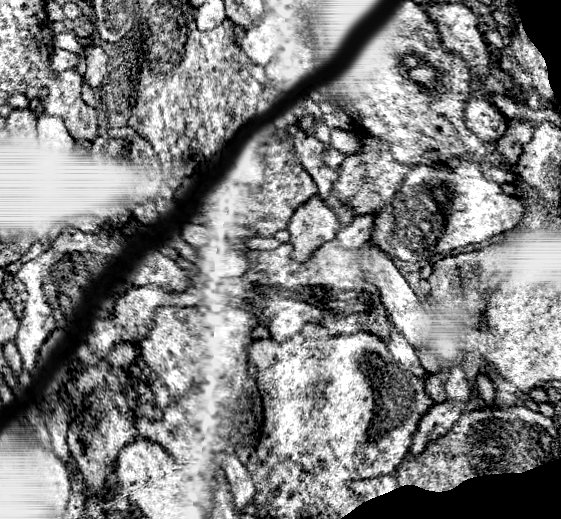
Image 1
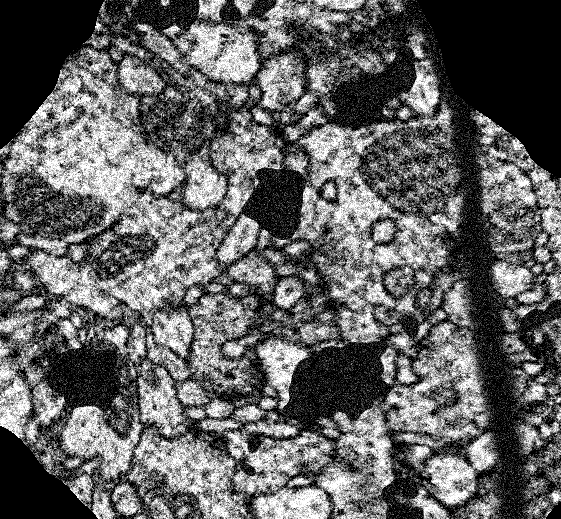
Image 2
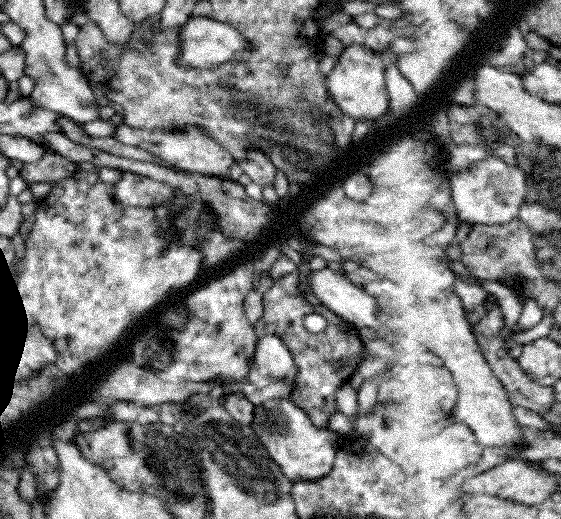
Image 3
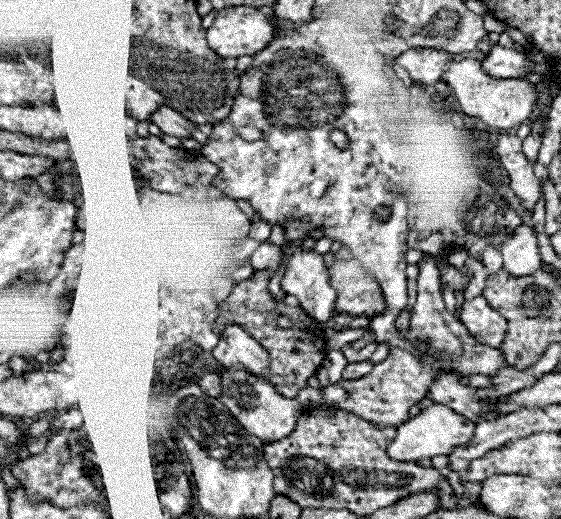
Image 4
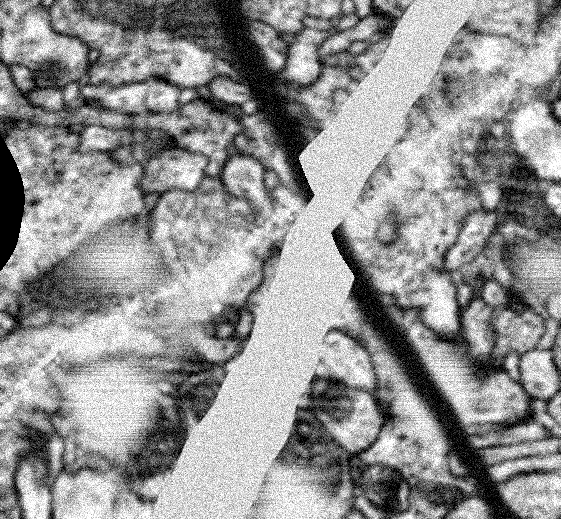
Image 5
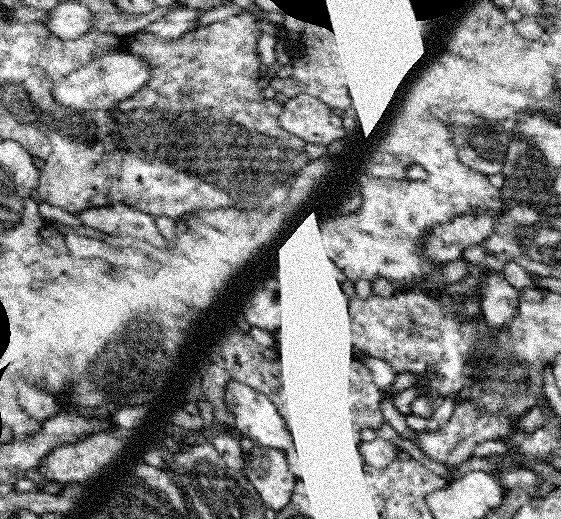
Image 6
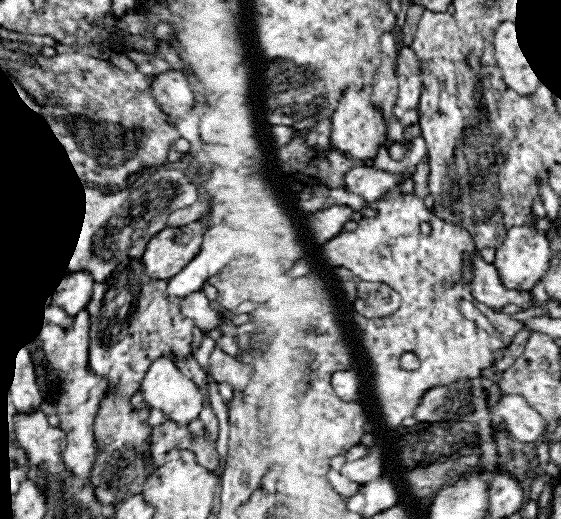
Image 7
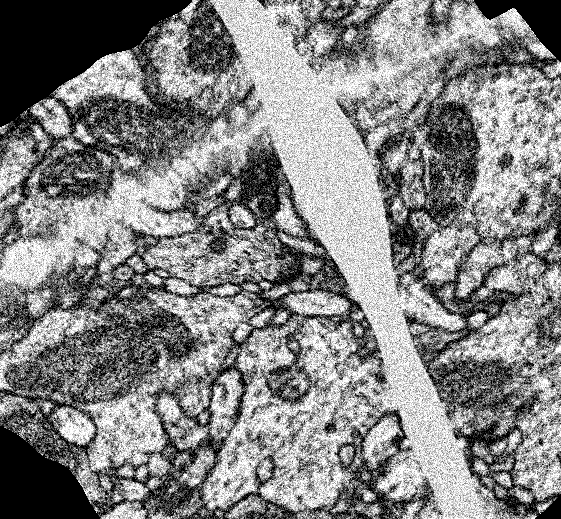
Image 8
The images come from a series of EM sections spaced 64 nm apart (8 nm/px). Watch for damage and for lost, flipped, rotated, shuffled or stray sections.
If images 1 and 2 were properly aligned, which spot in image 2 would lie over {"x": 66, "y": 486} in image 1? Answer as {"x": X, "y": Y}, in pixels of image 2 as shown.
{"x": 314, "y": 0}

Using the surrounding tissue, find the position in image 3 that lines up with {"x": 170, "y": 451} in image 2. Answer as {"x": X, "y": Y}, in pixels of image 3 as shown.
{"x": 329, "y": 483}

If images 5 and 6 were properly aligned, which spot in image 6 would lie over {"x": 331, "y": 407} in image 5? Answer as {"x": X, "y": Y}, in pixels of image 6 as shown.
{"x": 253, "y": 461}

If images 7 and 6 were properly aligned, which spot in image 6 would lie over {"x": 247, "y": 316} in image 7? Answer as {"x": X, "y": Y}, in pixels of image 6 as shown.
{"x": 397, "y": 408}

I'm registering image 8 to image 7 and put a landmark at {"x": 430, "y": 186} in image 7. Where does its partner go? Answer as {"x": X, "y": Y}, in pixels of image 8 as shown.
{"x": 452, "y": 349}

